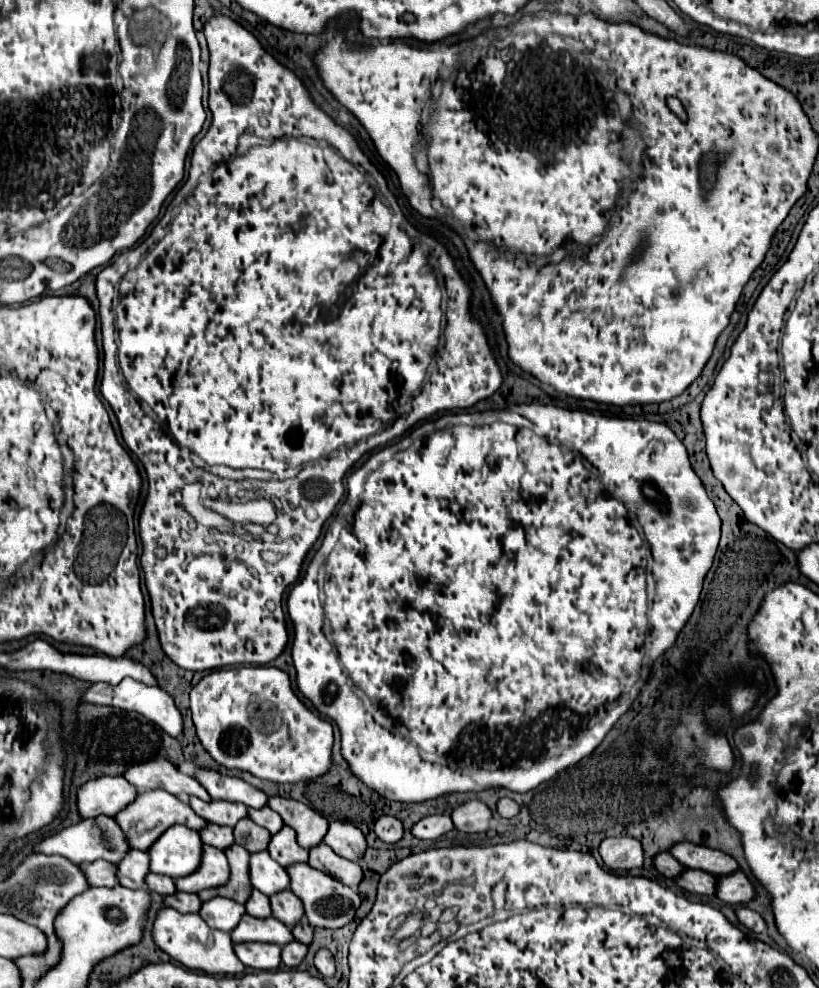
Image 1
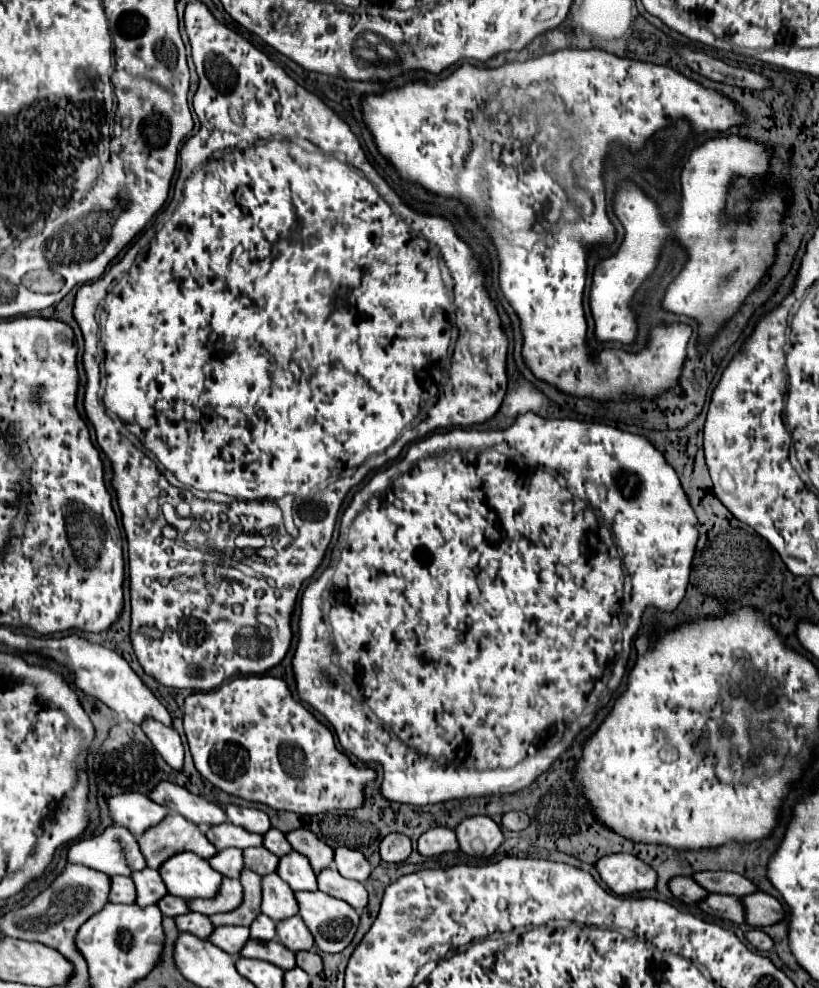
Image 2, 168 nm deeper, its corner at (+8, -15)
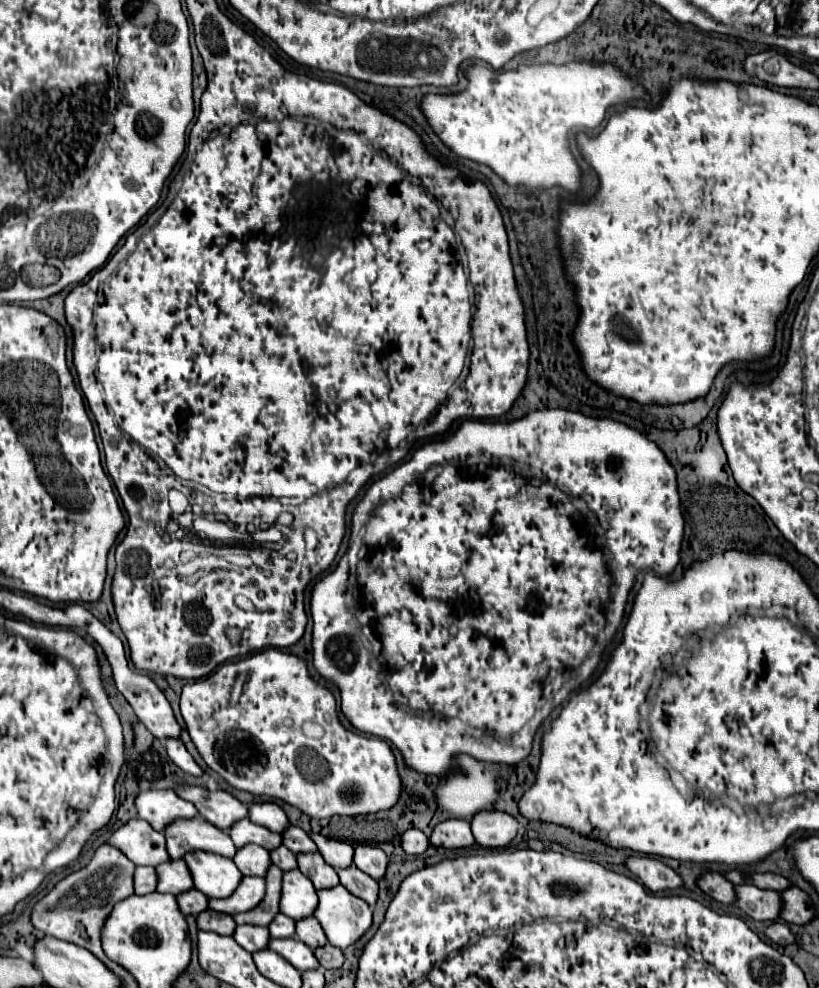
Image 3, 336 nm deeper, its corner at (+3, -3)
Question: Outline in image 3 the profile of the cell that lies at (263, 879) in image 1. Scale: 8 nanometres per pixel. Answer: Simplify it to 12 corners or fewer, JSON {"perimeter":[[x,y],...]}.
{"perimeter":[[299,869],[283,875],[281,913],[315,913],[317,891]]}

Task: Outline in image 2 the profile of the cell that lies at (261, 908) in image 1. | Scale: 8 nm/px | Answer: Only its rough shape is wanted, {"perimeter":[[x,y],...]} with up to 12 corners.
{"perimeter":[[258,915],[250,925],[250,937],[270,941],[276,937],[276,923]]}

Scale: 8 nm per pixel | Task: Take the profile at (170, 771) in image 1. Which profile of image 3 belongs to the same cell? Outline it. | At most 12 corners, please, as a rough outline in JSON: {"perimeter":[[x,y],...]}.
{"perimeter":[[177,787],[199,815],[227,833],[249,815],[231,793]]}

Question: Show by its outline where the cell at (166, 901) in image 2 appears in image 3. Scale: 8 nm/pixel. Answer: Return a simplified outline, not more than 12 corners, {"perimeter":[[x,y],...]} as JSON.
{"perimeter":[[191,889],[179,893],[183,915],[199,915],[207,909],[209,897]]}

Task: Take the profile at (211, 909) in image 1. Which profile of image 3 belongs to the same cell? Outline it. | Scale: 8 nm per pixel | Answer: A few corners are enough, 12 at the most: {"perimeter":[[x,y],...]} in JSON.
{"perimeter":[[239,925],[235,939],[249,953],[267,949],[267,927]]}

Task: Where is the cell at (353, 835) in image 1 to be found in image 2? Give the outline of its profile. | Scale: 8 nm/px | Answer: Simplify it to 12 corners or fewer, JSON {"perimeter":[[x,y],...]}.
{"perimeter":[[334,849],[334,865],[346,879],[364,883],[370,863],[358,849]]}

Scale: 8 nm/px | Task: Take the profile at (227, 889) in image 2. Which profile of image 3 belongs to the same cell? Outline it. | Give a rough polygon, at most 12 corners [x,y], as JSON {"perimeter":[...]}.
{"perimeter":[[245,877],[227,899],[211,899],[209,907],[237,915],[263,901],[263,879]]}

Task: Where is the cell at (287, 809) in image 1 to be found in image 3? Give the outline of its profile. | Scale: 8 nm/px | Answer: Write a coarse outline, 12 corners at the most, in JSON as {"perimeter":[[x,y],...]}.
{"perimeter":[[311,835],[331,867],[353,865],[353,845]]}

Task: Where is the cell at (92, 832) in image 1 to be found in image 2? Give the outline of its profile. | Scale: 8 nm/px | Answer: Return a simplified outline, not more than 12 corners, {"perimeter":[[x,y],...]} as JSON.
{"perimeter":[[118,825],[76,841],[68,863],[106,875],[146,867],[136,837]]}

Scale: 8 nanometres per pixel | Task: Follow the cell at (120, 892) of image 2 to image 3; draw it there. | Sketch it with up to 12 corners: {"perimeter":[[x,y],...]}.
{"perimeter":[[153,867],[135,869],[135,893],[145,895],[157,889]]}

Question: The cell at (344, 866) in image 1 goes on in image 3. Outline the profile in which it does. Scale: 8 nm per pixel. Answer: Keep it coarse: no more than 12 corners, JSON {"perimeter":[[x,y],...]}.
{"perimeter":[[355,865],[337,871],[355,897],[377,903],[379,885]]}

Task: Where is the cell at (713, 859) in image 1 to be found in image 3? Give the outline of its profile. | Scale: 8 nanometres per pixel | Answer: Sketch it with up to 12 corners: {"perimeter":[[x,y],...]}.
{"perimeter":[[755,873],[753,885],[759,889],[785,891],[791,881],[775,873]]}

